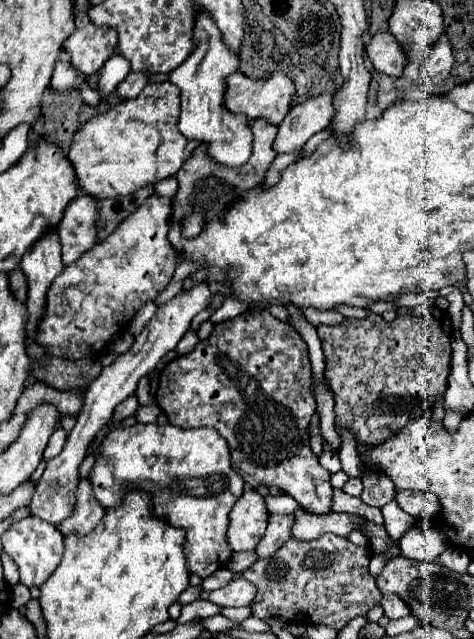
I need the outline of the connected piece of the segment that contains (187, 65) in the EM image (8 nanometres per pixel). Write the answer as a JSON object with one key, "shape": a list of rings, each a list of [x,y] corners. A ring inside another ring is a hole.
{"shape":[[[197,17],[197,41],[193,53],[169,73],[169,81],[181,89],[181,119],[179,129],[187,139],[207,145],[207,155],[225,167],[241,167],[253,151],[253,133],[245,115],[227,113],[223,105],[225,77],[239,69],[239,57],[231,55],[221,41],[221,31],[211,17]]]}

